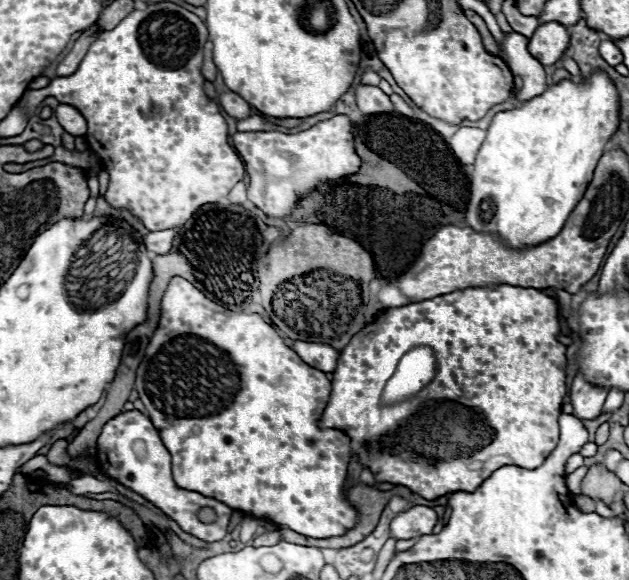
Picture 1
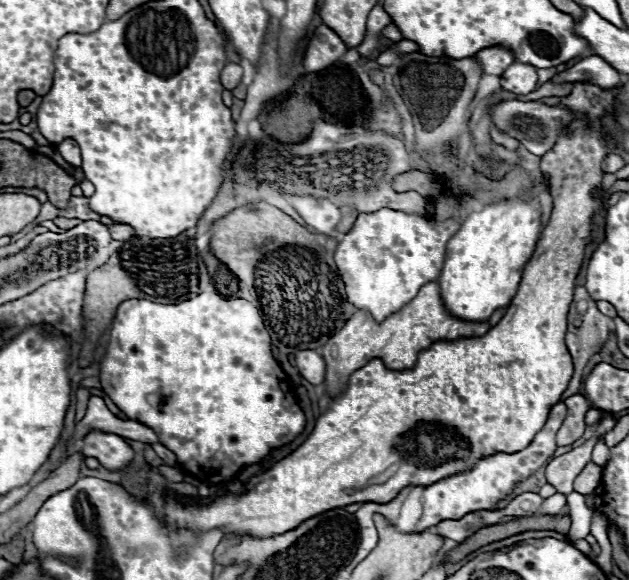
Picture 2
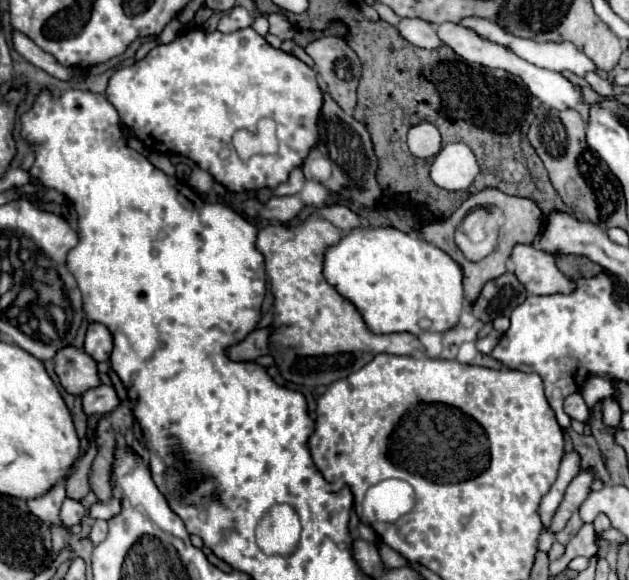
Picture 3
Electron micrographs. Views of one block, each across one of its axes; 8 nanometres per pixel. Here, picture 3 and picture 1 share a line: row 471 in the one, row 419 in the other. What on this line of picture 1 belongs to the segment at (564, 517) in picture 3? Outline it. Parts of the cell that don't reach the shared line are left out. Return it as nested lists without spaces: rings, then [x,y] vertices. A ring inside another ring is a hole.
[[[580,372],[576,374],[572,388],[570,388],[570,398],[574,406],[574,416],[580,420],[592,420],[602,412],[604,400],[606,400],[608,390],[600,388],[592,382],[588,382]]]

